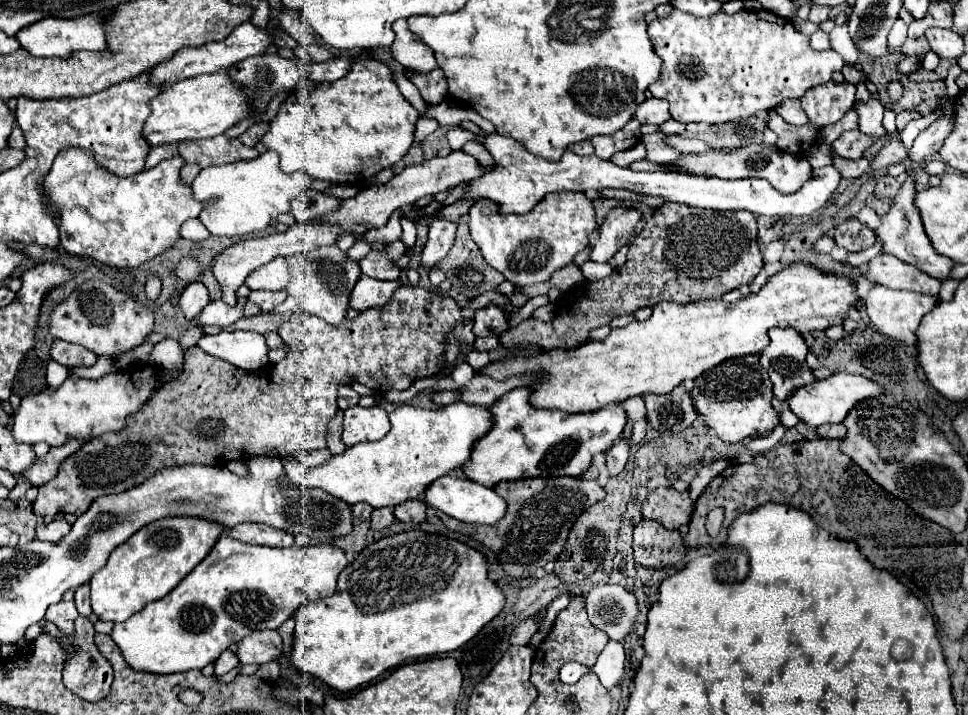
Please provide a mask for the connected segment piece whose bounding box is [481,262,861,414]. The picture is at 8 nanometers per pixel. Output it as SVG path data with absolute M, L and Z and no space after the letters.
M793 262L775 276L769 278L769 282L757 292L739 298L733 304L727 304L719 298L705 300L705 302L691 302L691 304L675 304L675 302L659 302L653 306L653 314L645 322L631 322L629 326L615 328L611 334L601 340L589 340L581 348L575 350L551 350L537 356L517 356L507 358L501 362L493 362L481 372L495 378L505 380L509 376L521 376L525 372L539 372L539 368L545 370L545 378L541 384L533 384L531 404L535 408L557 408L561 412L573 414L573 412L589 412L589 410L601 410L603 406L623 402L631 396L639 394L667 394L675 386L683 384L687 378L697 378L709 368L715 368L723 360L747 356L747 354L759 354L769 344L769 328L793 328L801 336L813 334L813 332L825 332L831 326L843 324L843 320L849 316L849 310L857 310L861 304L861 296L857 294L857 282L843 274L829 274L823 272L817 266L811 266L807 262Z

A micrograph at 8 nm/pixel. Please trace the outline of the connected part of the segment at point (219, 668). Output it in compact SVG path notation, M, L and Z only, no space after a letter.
M223 650L221 652L221 656L219 656L219 660L215 660L215 674L217 676L223 676L223 674L227 674L229 670L233 670L235 666L237 666L237 662L239 660L235 660L235 652L233 650Z

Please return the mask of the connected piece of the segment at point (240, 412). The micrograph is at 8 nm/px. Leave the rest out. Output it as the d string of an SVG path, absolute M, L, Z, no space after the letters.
M401 284L397 290L395 290L395 296L383 306L383 308L371 308L371 310L365 310L361 312L357 318L353 320L343 320L343 324L339 326L333 326L333 324L327 324L325 320L319 320L317 316L311 316L311 314L305 314L305 312L297 312L293 314L293 318L289 322L285 322L281 328L279 328L279 336L283 338L283 342L289 344L289 354L279 362L279 364L269 364L267 368L261 368L259 372L243 372L241 368L235 368L231 364L227 364L225 360L215 360L213 356L207 356L201 348L193 346L185 352L185 366L183 366L183 372L181 376L163 386L161 392L155 392L151 396L151 400L143 406L143 412L137 412L135 416L131 416L127 420L127 426L123 428L123 432L109 432L109 434L103 434L101 438L93 438L89 442L85 442L79 452L71 454L65 462L63 462L63 468L59 468L57 476L39 486L39 494L33 502L33 512L37 516L63 516L63 514L73 514L73 516L81 516L83 512L87 512L87 508L91 506L91 502L95 498L99 498L101 494L119 494L119 492L125 492L133 486L139 486L143 480L147 480L149 476L153 476L157 470L161 468L167 468L167 466L183 466L183 464L209 464L209 466L219 466L219 464L225 464L229 460L249 460L251 456L277 456L277 458L285 458L285 456L293 456L297 452L315 452L315 450L323 450L327 448L327 432L329 432L329 422L331 418L335 416L337 412L337 390L339 386L351 386L353 382L359 382L359 384L365 384L369 386L371 390L391 390L391 388L397 388L397 390L405 390L409 388L415 380L419 378L427 378L431 376L433 372L437 372L439 368L439 362L441 362L441 354L443 354L443 348L445 348L445 336L447 332L459 324L461 320L461 314L463 308L449 296L441 296L429 288L423 288L423 286L407 286L407 284Z

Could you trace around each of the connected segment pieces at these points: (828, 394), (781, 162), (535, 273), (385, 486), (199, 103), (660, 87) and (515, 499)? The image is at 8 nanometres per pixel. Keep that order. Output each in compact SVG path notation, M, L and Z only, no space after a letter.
M837 372L825 380L815 380L809 386L799 388L787 402L789 408L809 426L821 426L821 424L839 424L845 420L847 412L851 408L855 408L855 404L859 404L859 400L867 400L871 396L879 396L879 394L887 394L887 390L881 384L875 384L873 380L865 380L859 374L851 374L851 372Z
M759 144L745 146L733 154L725 154L721 150L709 150L703 154L685 154L679 162L677 168L689 174L707 174L707 176L717 176L717 178L765 178L771 182L771 186L783 194L797 192L803 188L807 180L813 176L813 168L809 166L805 156L791 156L787 152L779 150L767 150L761 148Z
M583 192L547 194L539 206L527 214L501 214L499 206L478 200L469 210L469 229L489 266L501 272L515 286L543 284L551 274L571 264L575 254L587 248L589 234L597 226L591 200Z
M453 402L437 410L403 404L389 414L389 422L391 432L385 438L355 444L347 448L343 456L333 456L323 466L307 468L295 458L285 458L283 466L287 472L287 484L299 488L323 488L349 504L367 502L373 508L397 506L421 496L433 480L467 462L477 436L485 436L491 428L491 412L489 408L463 402Z
M227 70L201 74L167 86L157 98L151 100L151 114L145 122L143 136L151 146L159 146L165 142L213 138L247 116L251 116L251 100L243 96L243 88L235 88L235 80L227 76Z
M673 10L667 18L657 18L649 24L649 38L653 42L653 48L657 52L657 56L663 60L661 64L661 78L649 86L651 94L655 98L663 98L669 102L669 112L675 120L679 122L709 122L709 124L717 124L717 122L729 122L729 120L741 120L741 118L749 118L753 114L759 114L759 112L769 112L773 110L775 106L779 106L783 100L787 98L803 98L803 94L817 86L817 84L825 84L827 80L831 80L831 74L835 70L841 70L843 68L843 58L835 52L835 50L825 50L825 52L817 52L809 46L809 38L805 34L801 34L799 30L795 30L795 26L791 22L787 22L785 18L781 16L775 16L773 12L767 12L767 10L759 10L759 12L749 12L749 10L741 10L733 16L725 14L725 12L719 12L711 18L697 18L693 14L685 14L685 12L677 12Z
M527 478L515 482L499 482L493 490L507 502L507 514L503 520L499 520L499 524L463 524L441 512L439 518L447 528L469 534L489 546L497 554L503 570L515 578L533 576L549 560L557 558L577 516L605 498L605 490L595 480L585 478Z

